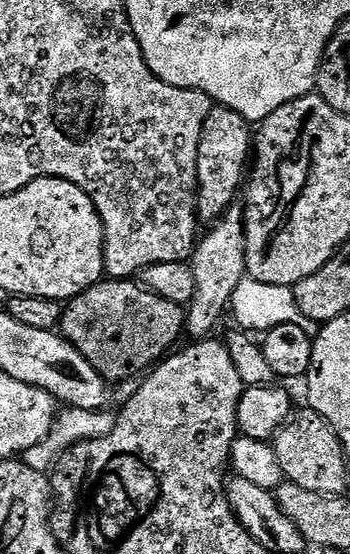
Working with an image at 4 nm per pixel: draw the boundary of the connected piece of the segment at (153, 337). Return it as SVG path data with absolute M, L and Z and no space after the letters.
M105 278L64 305L59 332L95 366L106 382L116 386L132 376L148 373L164 360L186 328L187 312L182 305L159 298L159 294L149 291L136 279Z

